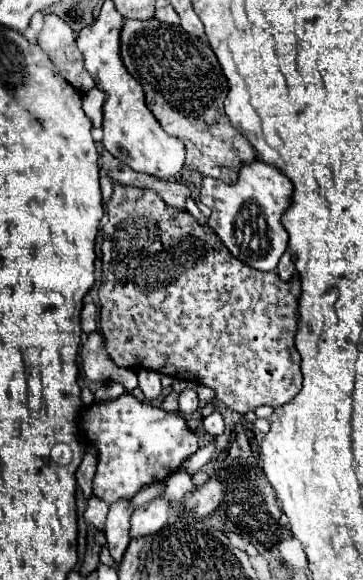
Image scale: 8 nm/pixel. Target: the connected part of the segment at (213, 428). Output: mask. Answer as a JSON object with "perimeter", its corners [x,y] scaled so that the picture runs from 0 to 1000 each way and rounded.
{"perimeter":[[[595,707],[595,710],[584,710],[579,717],[567,717],[567,721],[556,724],[556,734],[562,734],[562,741],[567,741],[579,752],[606,752],[606,748],[617,745],[617,721],[612,721],[612,714]]]}

